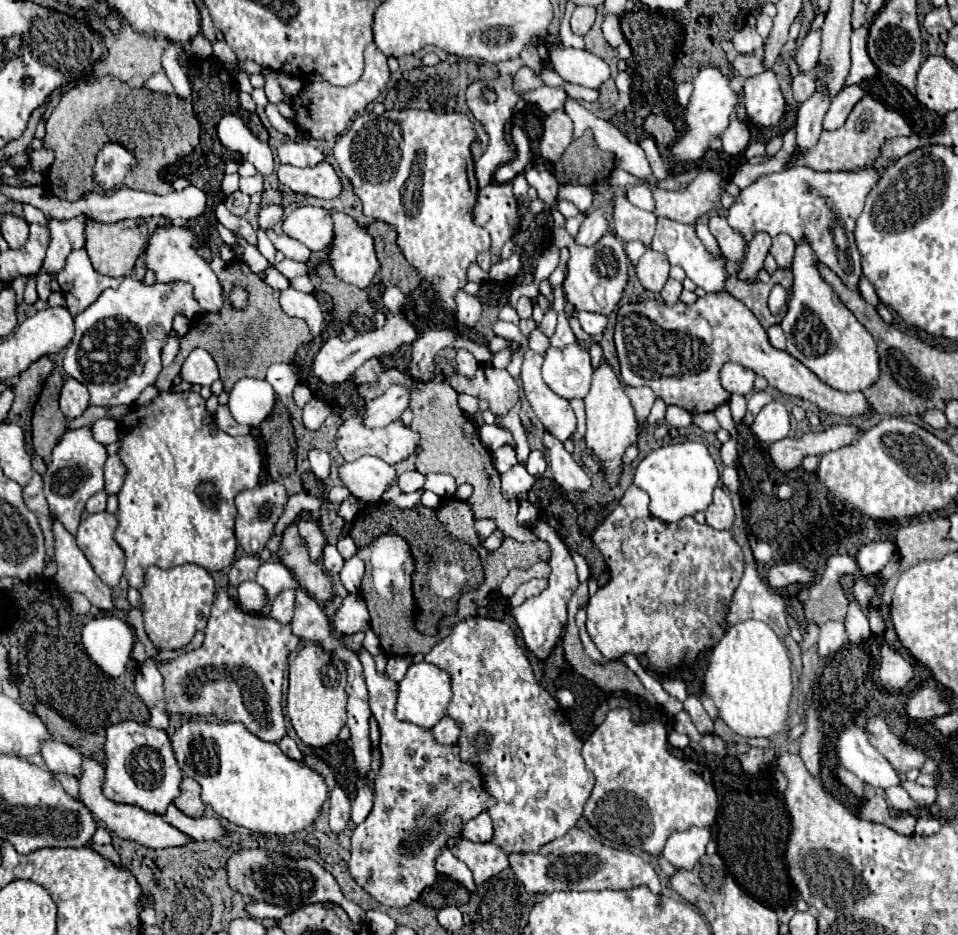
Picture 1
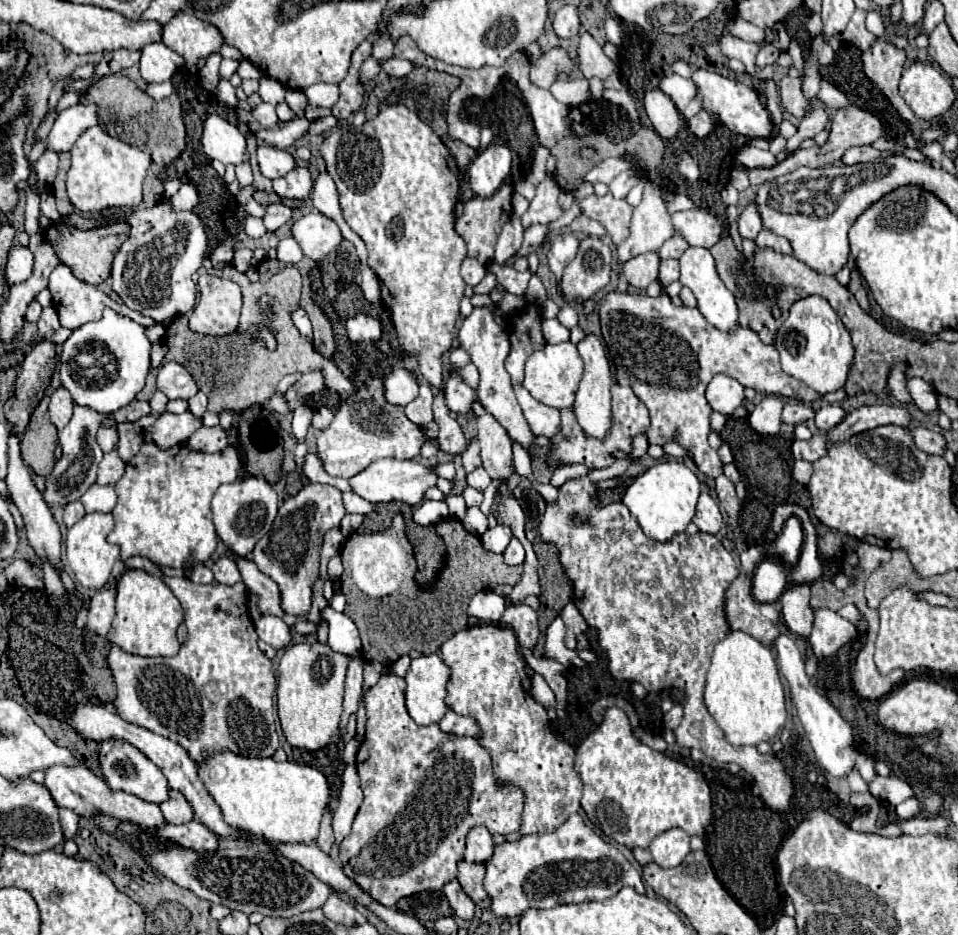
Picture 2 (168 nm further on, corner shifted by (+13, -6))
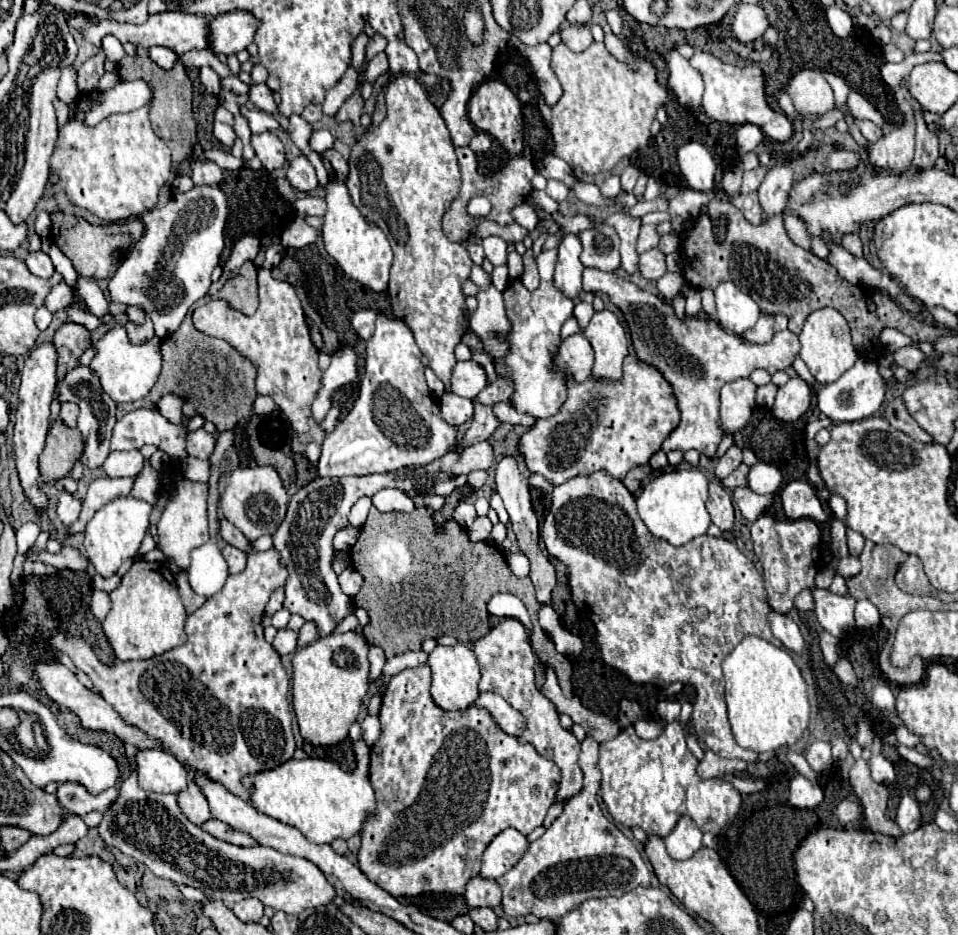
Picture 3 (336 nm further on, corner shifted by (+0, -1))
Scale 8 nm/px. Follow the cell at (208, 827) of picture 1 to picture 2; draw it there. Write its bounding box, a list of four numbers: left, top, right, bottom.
[44,764,164,828]

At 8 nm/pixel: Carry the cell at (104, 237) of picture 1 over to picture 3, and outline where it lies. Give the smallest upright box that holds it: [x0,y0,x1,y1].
[51,211,143,279]

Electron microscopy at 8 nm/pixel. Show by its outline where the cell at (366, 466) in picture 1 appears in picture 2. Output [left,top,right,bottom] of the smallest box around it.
[350,458,438,506]

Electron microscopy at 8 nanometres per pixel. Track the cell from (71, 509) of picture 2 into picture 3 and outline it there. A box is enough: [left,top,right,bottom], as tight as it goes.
[57,493,81,525]

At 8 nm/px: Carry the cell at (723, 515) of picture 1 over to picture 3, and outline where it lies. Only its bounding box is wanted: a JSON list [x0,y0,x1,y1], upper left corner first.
[707,481,735,531]

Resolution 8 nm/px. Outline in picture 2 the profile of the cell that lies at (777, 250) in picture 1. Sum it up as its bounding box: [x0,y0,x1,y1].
[756,228,792,254]

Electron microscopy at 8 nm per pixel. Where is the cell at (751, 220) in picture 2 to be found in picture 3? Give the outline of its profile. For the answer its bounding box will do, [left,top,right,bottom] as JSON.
[757,163,793,219]

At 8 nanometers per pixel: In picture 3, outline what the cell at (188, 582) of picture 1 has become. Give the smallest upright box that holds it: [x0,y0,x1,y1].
[103,559,185,661]

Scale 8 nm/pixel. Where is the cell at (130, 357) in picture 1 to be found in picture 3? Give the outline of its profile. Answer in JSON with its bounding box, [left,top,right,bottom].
[89,323,163,403]

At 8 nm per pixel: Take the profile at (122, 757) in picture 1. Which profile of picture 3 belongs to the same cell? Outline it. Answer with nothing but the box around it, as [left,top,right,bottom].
[133,751,187,793]

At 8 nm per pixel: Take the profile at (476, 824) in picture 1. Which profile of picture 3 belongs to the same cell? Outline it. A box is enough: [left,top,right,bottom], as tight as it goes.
[481,829,527,879]

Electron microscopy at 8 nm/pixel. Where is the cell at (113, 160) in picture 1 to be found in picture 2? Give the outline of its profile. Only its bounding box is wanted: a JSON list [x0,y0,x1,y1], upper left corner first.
[66,124,152,214]

